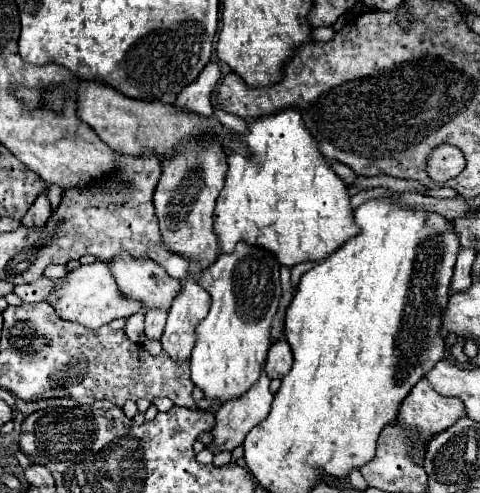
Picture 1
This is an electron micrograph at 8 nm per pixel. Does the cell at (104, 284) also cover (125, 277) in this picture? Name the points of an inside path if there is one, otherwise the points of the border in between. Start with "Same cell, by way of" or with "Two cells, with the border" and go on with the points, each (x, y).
Two cells, with the border (105, 261), (109, 264), (111, 274), (114, 276), (121, 294), (125, 298), (139, 301), (142, 304), (142, 311)

